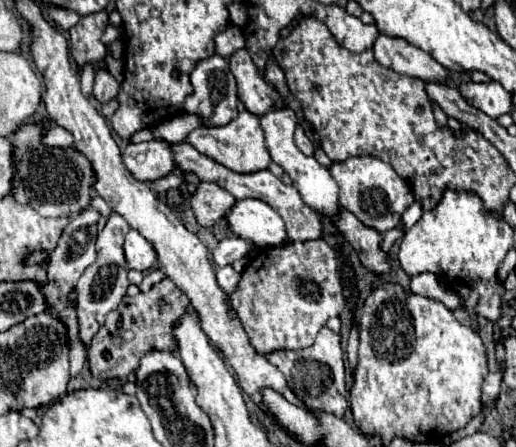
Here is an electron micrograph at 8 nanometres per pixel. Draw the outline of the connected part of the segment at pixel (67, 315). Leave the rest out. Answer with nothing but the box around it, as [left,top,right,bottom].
[26,209,100,377]

